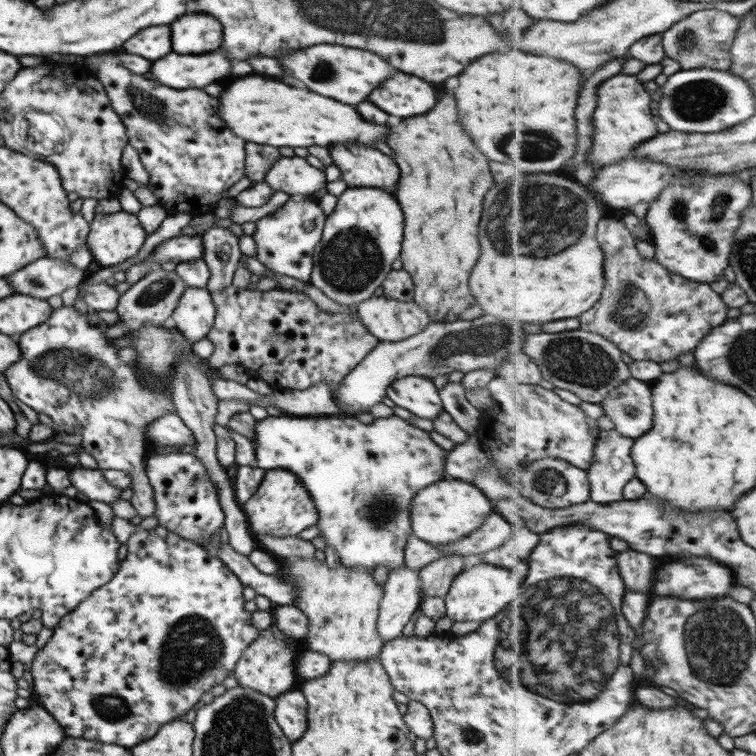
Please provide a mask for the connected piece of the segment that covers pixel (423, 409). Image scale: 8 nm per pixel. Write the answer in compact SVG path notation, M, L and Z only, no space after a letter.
M404 376L392 382L386 391L386 396L396 406L416 414L418 418L433 421L438 414L444 412L439 389L434 386L430 378Z

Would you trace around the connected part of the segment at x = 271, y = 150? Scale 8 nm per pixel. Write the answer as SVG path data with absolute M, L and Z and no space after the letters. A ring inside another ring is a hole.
M246 141L246 145L245 176L256 183L262 183L269 169L272 168L275 161L279 160L281 155L278 148L270 145L248 141Z

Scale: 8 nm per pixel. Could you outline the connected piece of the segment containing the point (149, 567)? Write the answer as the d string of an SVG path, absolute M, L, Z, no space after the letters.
M160 525L150 530L138 530L136 533L130 536L130 539L127 540L123 548L120 567L118 567L118 571L116 571L114 577L112 577L108 583L100 586L99 589L92 591L88 598L80 602L80 604L72 612L64 615L64 617L58 621L57 626L52 629L54 632L52 637L50 640L48 640L46 646L40 649L36 654L31 670L29 671L32 673L32 677L34 677L31 690L40 697L42 707L54 717L54 720L56 720L58 724L60 724L66 736L84 738L88 740L108 743L111 745L120 745L126 748L130 748L130 746L136 746L140 744L140 742L144 742L144 740L152 738L163 724L169 723L170 721L176 719L180 719L182 715L188 713L202 699L202 696L205 694L205 692L210 691L213 686L216 686L216 684L223 684L223 680L226 679L234 671L234 668L240 661L244 650L247 650L248 646L251 646L253 641L256 641L260 636L262 636L262 631L260 629L256 629L256 627L252 625L251 612L244 609L245 600L244 595L242 595L243 589L244 586L242 582L240 582L240 579L217 556L215 557L210 555L210 552L208 549L204 548L204 546L196 544L192 542L192 540L186 540L186 538L182 538L182 536L174 534L174 532L170 532L168 528L162 527Z

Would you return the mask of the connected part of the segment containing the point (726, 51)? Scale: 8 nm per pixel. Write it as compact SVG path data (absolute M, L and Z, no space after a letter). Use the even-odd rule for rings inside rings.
M700 10L684 18L664 33L664 46L667 56L678 60L684 70L714 68L730 71L734 65L732 47L736 41L743 19L724 10Z

